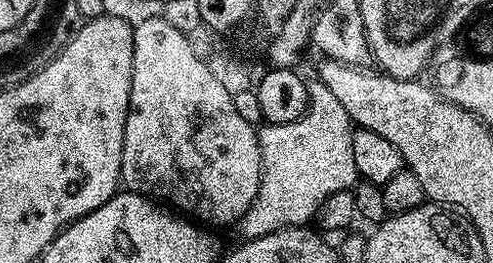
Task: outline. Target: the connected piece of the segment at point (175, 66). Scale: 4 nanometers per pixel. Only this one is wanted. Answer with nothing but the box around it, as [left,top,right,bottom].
[121,17,263,228]

